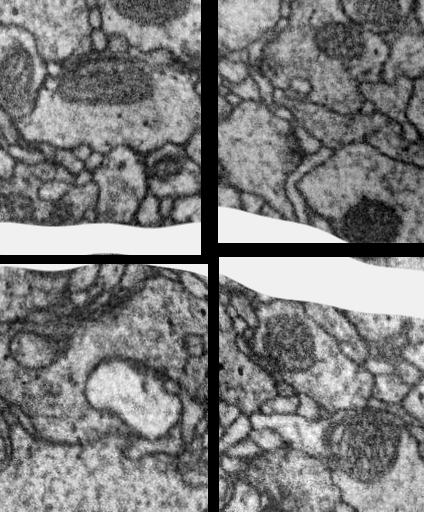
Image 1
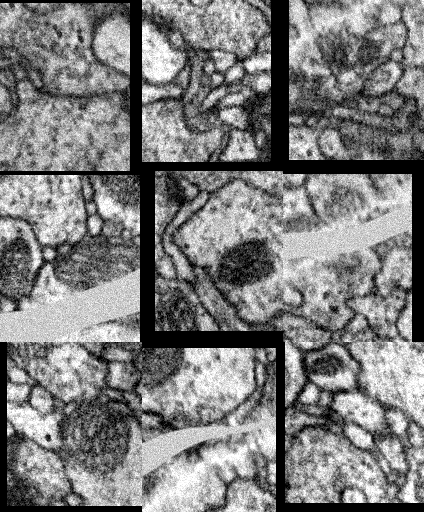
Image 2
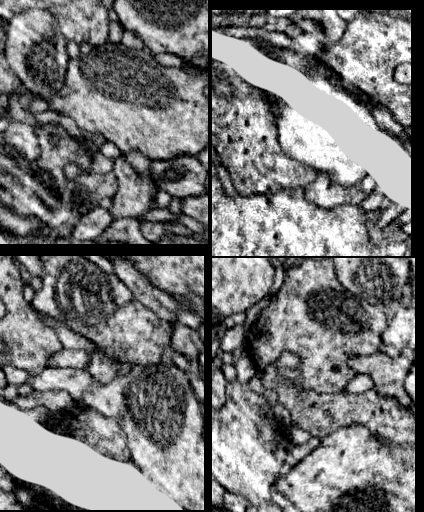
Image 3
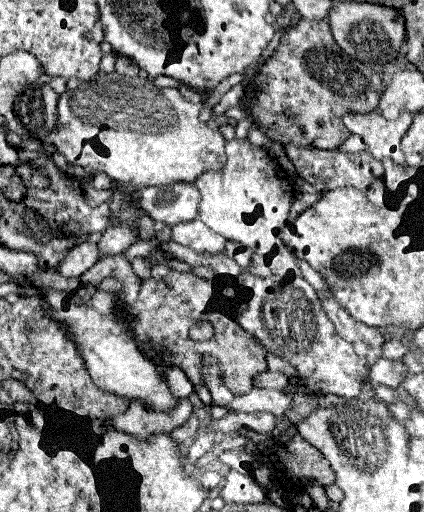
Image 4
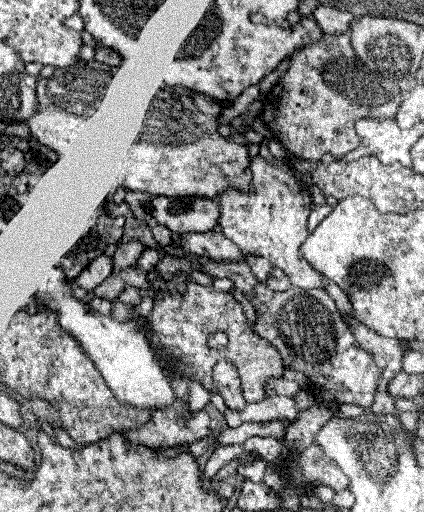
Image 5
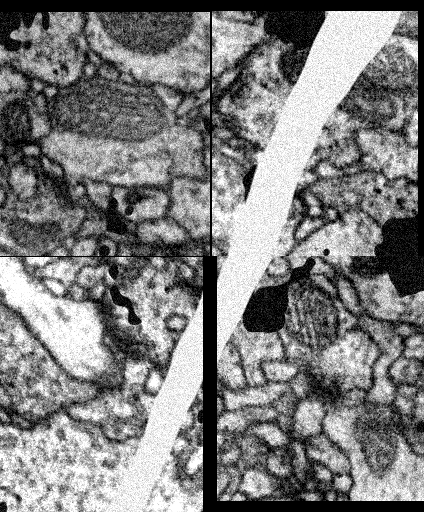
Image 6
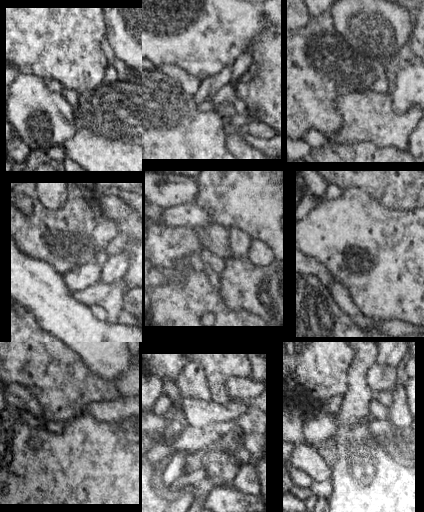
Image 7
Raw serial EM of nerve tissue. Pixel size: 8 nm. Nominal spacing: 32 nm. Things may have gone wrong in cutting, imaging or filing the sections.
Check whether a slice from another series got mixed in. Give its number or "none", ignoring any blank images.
none

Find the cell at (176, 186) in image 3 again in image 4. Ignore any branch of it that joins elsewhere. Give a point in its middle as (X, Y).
(180, 203)

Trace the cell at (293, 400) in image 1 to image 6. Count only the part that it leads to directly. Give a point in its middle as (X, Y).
(274, 372)

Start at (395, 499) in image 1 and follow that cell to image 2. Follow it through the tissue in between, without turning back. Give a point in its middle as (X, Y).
(128, 484)

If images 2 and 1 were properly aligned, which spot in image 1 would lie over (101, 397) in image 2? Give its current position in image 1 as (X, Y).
(369, 409)

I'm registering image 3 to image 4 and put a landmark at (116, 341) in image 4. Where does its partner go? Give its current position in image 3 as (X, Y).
(323, 83)

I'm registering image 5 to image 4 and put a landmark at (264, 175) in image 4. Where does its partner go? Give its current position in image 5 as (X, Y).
(287, 189)

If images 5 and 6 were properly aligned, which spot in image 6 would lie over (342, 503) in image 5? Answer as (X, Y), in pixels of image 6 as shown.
(342, 488)

